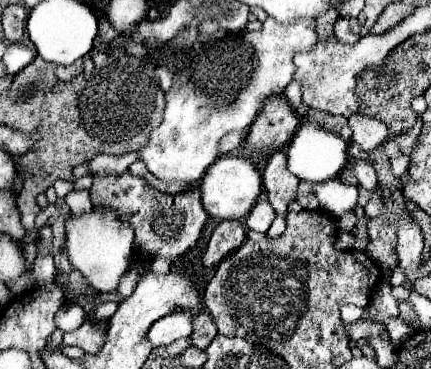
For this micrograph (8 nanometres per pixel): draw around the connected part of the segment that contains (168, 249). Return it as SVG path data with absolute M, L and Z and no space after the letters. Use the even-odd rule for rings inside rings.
M98 172L94 174L94 184L90 188L90 196L94 206L112 208L118 214L122 214L124 220L128 220L136 232L134 248L140 254L150 256L180 256L184 254L200 236L208 216L200 202L200 192L192 190L192 200L188 194L168 196L158 194L152 186L146 184L142 176L124 172L124 174L110 174L110 172Z

